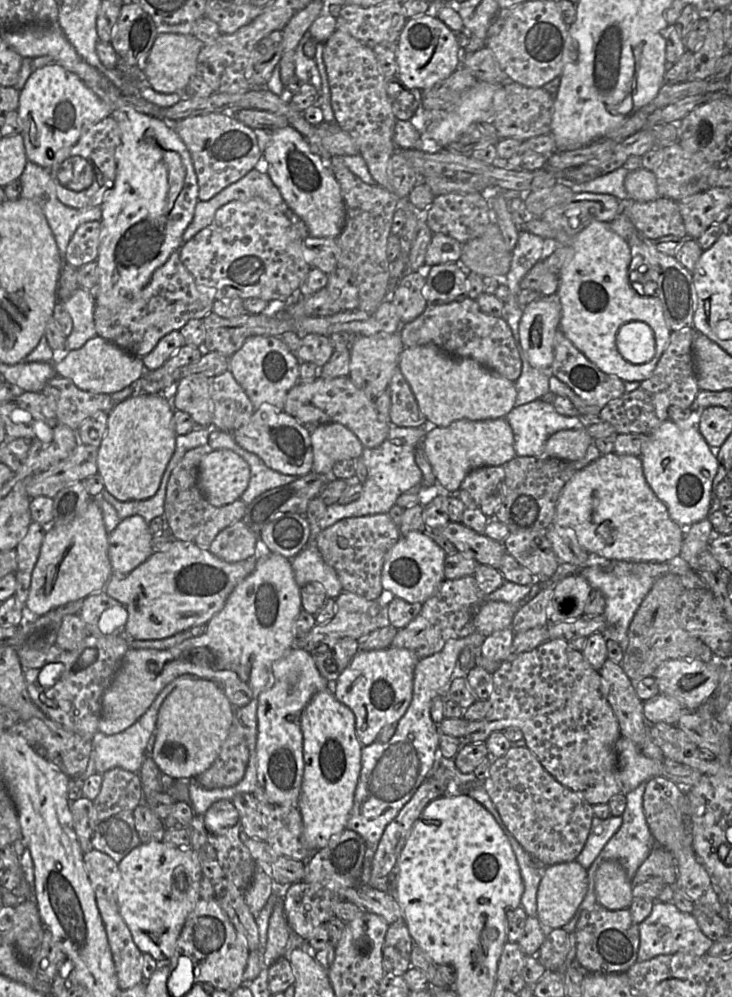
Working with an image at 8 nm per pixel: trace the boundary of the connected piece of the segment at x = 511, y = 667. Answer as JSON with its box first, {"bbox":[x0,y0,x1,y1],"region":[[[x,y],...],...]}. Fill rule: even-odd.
{"bbox":[436,639,621,804],"region":[[[548,639],[531,651],[503,661],[492,677],[493,688],[488,698],[491,709],[488,714],[477,721],[444,718],[436,723],[440,734],[452,736],[460,744],[466,745],[485,742],[493,731],[517,727],[523,733],[526,747],[544,769],[589,804],[608,803],[611,797],[621,793],[616,753],[616,742],[621,736],[620,727],[607,699],[606,684],[599,672],[586,661],[582,652],[572,648],[564,639]]]}

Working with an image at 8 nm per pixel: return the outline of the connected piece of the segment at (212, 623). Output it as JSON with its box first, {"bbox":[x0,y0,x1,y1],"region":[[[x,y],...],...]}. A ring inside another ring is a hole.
{"bbox":[98,553,301,735],"region":[[[269,553],[267,555],[258,557],[254,571],[235,587],[235,589],[229,595],[224,607],[209,620],[207,623],[207,630],[203,635],[199,637],[191,637],[177,646],[166,650],[129,648],[121,661],[119,669],[102,696],[98,731],[106,735],[113,735],[126,730],[146,712],[158,693],[168,683],[183,674],[192,674],[197,678],[213,681],[219,685],[224,685],[225,683],[244,682],[250,687],[254,695],[258,695],[262,691],[271,688],[274,684],[272,665],[275,661],[283,658],[294,647],[294,625],[301,610],[300,588],[295,582],[290,560],[274,553]]]}

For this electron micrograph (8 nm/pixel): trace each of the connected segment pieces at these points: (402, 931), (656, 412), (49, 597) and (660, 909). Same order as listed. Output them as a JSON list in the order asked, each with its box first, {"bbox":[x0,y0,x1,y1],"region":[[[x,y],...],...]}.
[{"bbox":[382,922,413,976],"region":[[[405,922],[389,925],[382,947],[384,972],[403,976],[411,967],[412,947],[413,939]]]},{"bbox":[598,326,701,434],"region":[[[693,326],[671,332],[669,345],[651,377],[641,382],[635,391],[610,401],[600,410],[598,418],[612,424],[619,434],[650,434],[669,419],[671,406],[691,407],[701,390],[693,356],[694,331]]]},{"bbox":[25,500,112,617],"region":[[[91,500],[80,515],[67,524],[47,527],[38,560],[32,572],[29,594],[25,603],[27,613],[40,617],[70,601],[103,592],[112,576],[108,556],[109,533],[102,512]]]},{"bbox":[637,901,713,962],"region":[[[655,901],[650,915],[638,925],[639,949],[637,962],[659,955],[689,952],[701,956],[712,947],[713,941],[703,934],[691,913],[681,912],[672,902]]]}]

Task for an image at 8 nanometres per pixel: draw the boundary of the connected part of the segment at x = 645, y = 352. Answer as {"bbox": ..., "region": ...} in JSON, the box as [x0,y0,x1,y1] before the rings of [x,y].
{"bbox":[617,321,656,364],"region":[[[642,321],[623,325],[617,334],[617,349],[632,364],[646,364],[656,353],[653,329]]]}

